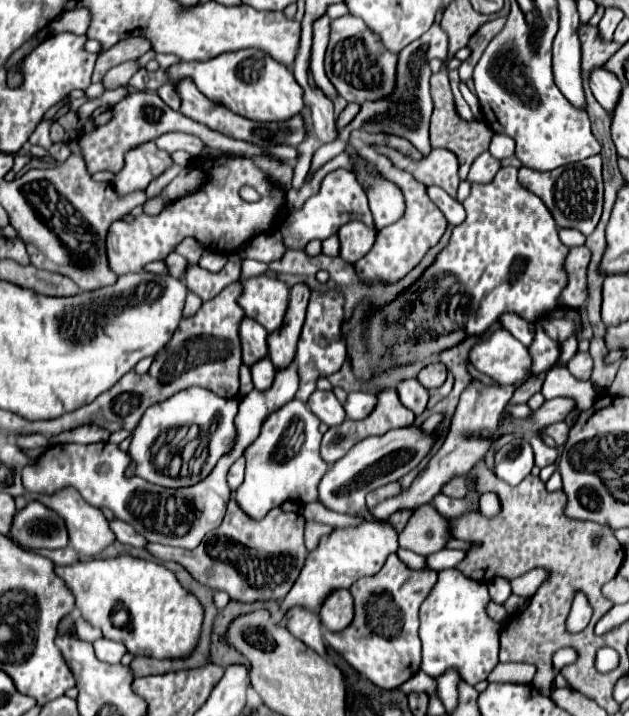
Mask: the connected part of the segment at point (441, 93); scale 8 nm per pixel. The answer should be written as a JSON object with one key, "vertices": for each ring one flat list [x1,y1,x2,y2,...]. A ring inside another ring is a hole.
{"vertices":[[446,63,442,65,442,69,438,73,432,75,430,85,432,85,432,99,434,99,434,113,432,113,432,121,430,121,430,143,432,143,432,147,450,149,460,161,460,179,466,179,474,159,478,155,482,155,484,151,488,151,488,145,490,145,490,139,492,139,494,131,486,123,466,121,458,115,456,105,454,105,454,95,452,95,452,89,450,89,448,65]]}

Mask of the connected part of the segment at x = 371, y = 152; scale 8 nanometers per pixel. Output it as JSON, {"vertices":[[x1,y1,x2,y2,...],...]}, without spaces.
{"vertices":[[360,145,358,151,362,151,362,155,366,155,366,159,370,159,370,163,374,163,374,167,378,167,378,171,382,171,382,175,386,175,388,179,394,179,394,183,398,183,398,187,402,187,402,191,406,191,408,215,404,215,396,223,380,229,371,250,355,263,356,271,362,281,371,282,373,279,377,279,382,283,394,283,400,280,400,277,404,277,414,265,418,265,418,261,424,257,424,253,438,243,438,239,442,237,442,233,446,229,446,217,430,201,430,197,426,193,426,185,418,183,408,171,394,167,394,163,390,159,386,159,386,155,378,153,372,147]]}

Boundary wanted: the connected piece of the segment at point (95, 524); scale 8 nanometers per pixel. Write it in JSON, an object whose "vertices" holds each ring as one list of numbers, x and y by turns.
{"vertices":[[58,491,58,495,52,497,32,495,32,499,48,503,50,509,58,511,66,519,70,543,82,557,96,557,116,541,104,513,90,507,76,491]]}

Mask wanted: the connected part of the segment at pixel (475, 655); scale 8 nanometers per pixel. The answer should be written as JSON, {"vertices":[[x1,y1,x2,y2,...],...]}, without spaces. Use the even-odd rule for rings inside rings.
{"vertices":[[458,569,438,571,438,583,420,607,420,669,426,675,438,677,448,667,456,667,468,685,476,685,490,675,498,663,498,637,502,629,486,611,490,601,486,583,468,579]]}

